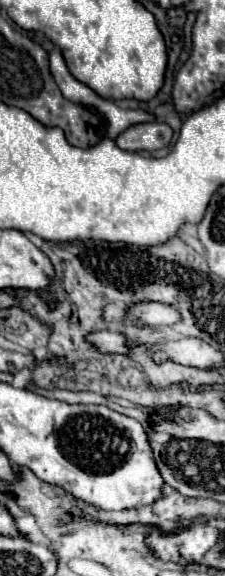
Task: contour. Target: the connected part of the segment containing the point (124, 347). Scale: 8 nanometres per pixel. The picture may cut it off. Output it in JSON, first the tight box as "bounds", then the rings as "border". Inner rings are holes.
{"bounds":[86,329,132,355],"border":[[[102,329],[102,331],[88,333],[86,339],[94,345],[94,349],[98,353],[104,353],[104,355],[130,355],[130,351],[132,351],[132,347],[128,345],[128,339],[122,331]]]}

